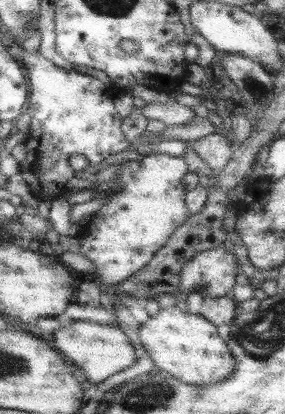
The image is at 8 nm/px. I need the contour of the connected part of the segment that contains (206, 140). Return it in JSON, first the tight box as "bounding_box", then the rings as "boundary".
{"bounding_box":[191,133,231,173],"boundary":[[[218,133],[194,140],[191,148],[215,173],[221,170],[231,154],[231,144],[228,143],[228,139]]]}

